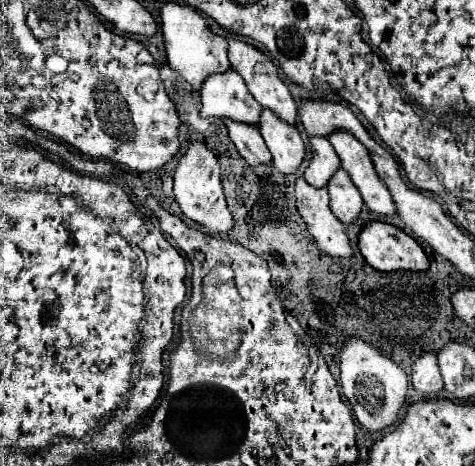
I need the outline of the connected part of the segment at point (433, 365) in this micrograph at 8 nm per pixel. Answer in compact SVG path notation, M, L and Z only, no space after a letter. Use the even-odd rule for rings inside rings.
M433 350L423 352L411 368L411 382L413 388L423 394L435 394L443 388L441 374L437 370L437 354Z

